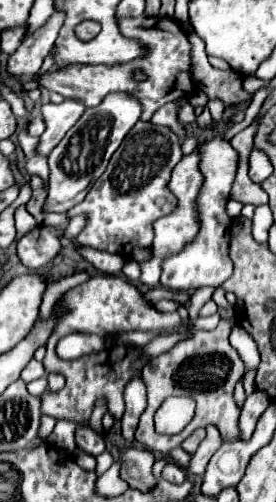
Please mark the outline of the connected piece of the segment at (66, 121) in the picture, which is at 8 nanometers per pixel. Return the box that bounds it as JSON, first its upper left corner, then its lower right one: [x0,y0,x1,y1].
[37,100,83,156]

